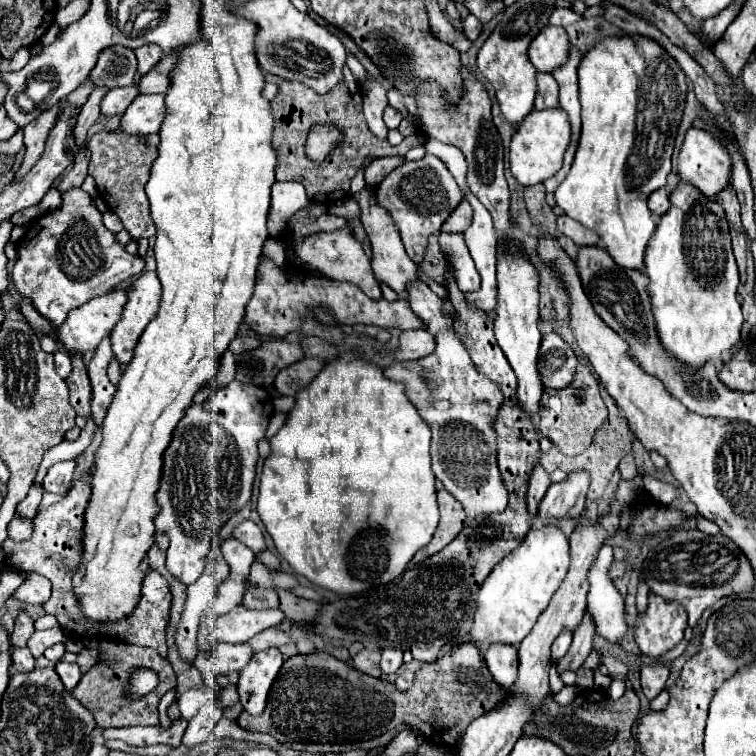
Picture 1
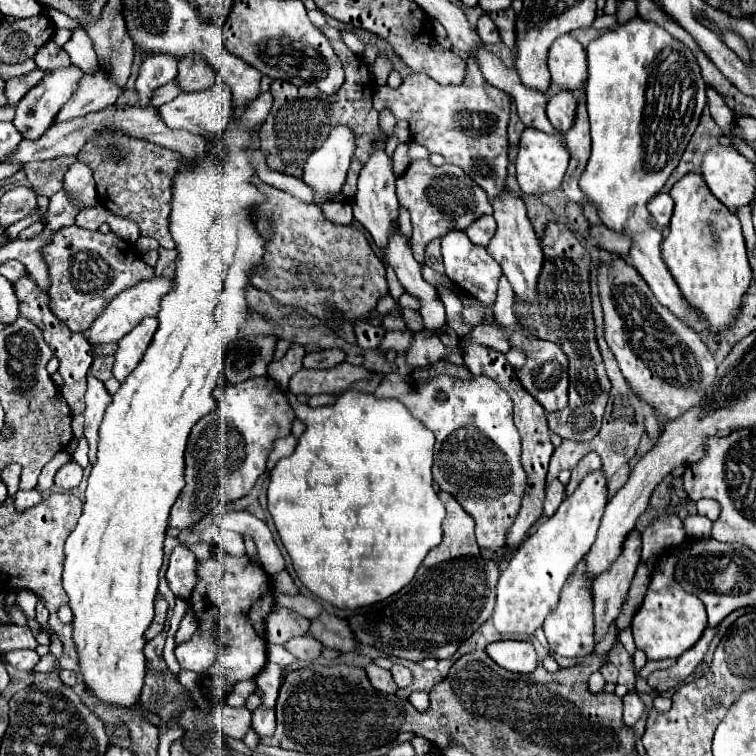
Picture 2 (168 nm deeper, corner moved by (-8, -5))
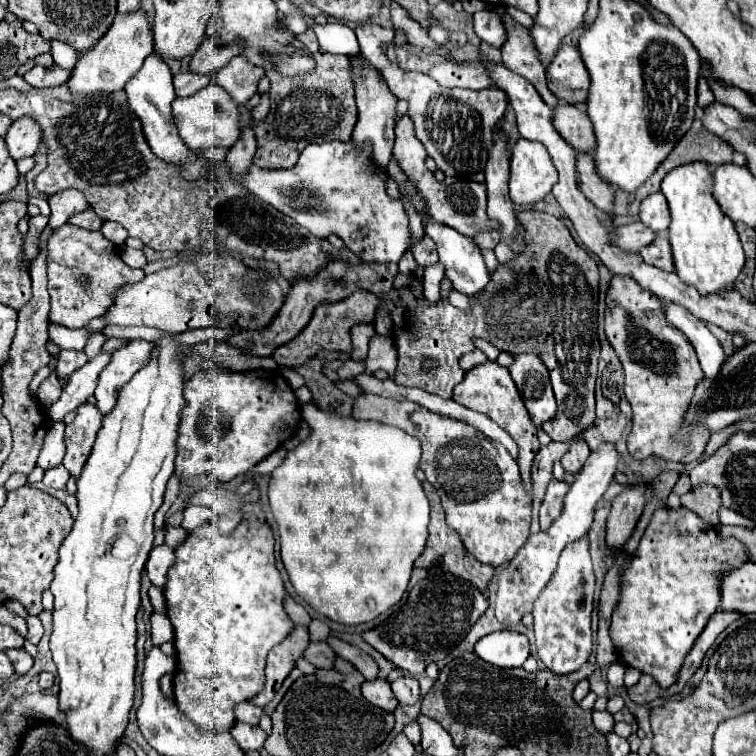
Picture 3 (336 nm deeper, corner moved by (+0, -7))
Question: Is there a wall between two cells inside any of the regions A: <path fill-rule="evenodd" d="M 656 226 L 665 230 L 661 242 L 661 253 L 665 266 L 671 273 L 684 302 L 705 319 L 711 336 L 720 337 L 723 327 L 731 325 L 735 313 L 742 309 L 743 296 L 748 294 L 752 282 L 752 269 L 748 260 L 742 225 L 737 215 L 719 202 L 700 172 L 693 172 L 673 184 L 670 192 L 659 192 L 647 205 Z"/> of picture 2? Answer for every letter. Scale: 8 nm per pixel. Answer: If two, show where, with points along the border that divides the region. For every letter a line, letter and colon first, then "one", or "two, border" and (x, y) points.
A: two, border (669, 192), (668, 195), (673, 202), (673, 210), (667, 227), (664, 229)

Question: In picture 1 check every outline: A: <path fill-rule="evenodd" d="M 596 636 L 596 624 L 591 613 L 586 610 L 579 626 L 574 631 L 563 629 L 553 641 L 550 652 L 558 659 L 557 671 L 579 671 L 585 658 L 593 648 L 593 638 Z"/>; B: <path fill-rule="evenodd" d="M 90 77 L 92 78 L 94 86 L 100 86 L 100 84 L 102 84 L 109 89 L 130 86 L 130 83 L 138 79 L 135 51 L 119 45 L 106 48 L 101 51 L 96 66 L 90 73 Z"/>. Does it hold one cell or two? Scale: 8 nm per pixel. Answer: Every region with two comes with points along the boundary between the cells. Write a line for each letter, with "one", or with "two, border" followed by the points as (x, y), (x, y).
A: two, border (573, 631), (567, 652), (558, 659)
B: one

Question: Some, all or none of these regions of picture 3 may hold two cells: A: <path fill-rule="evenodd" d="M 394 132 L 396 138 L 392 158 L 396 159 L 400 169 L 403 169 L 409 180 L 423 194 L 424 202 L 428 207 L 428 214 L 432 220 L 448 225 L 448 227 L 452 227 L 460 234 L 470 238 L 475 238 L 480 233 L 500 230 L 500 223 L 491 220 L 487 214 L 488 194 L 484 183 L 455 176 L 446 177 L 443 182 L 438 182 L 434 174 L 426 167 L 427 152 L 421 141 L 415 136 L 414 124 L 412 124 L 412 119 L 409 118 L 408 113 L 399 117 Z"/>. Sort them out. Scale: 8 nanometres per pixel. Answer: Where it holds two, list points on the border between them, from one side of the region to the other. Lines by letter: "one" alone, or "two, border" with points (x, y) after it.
A: one

